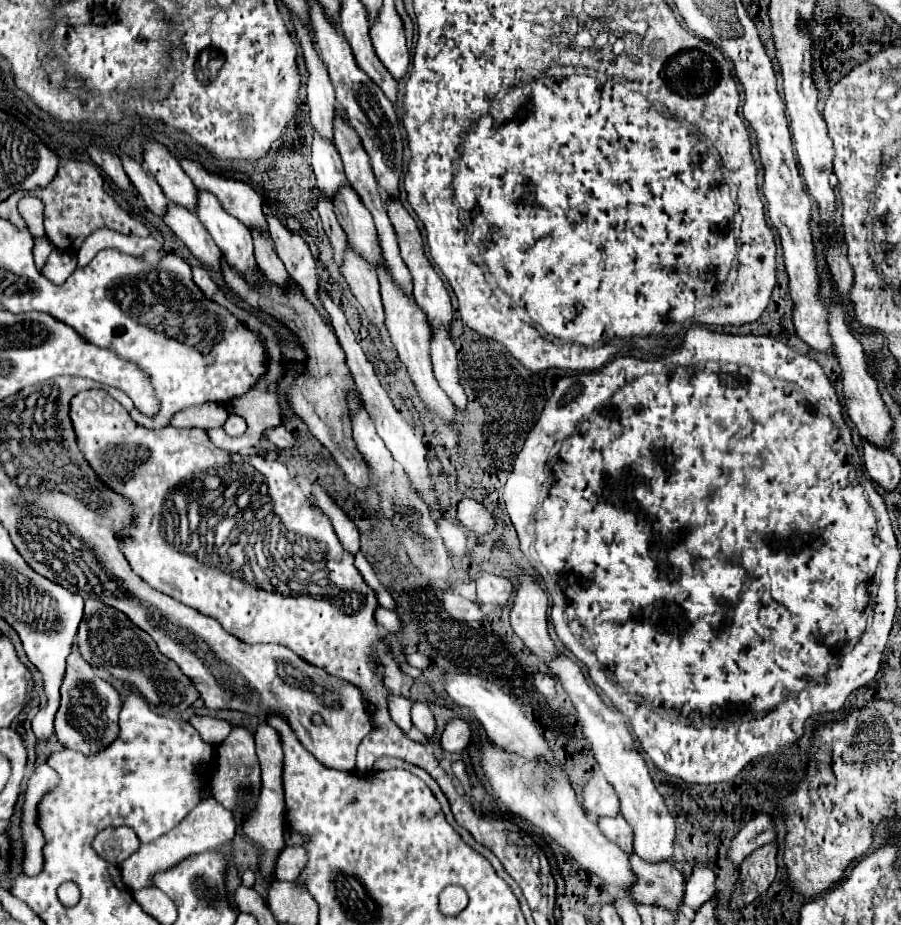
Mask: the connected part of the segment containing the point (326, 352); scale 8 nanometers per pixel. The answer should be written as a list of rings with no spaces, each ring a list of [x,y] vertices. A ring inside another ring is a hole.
[[[224,261],[224,279],[238,299],[246,301],[256,311],[268,313],[272,319],[276,319],[296,335],[300,347],[306,351],[304,373],[294,377],[292,385],[284,393],[284,399],[288,407],[294,411],[294,415],[306,423],[308,431],[332,453],[334,461],[340,465],[346,479],[358,489],[366,487],[368,471],[356,449],[356,443],[352,441],[348,405],[346,405],[346,395],[348,389],[354,387],[354,381],[352,375],[348,373],[348,367],[344,365],[344,351],[340,349],[334,331],[328,325],[324,325],[324,319],[316,313],[312,305],[308,305],[298,285],[296,289],[292,289],[292,293],[280,293],[276,285],[272,285],[266,277],[262,277],[262,289],[254,291],[248,287],[248,283],[244,283],[244,279],[236,271],[228,267],[226,261]],[[270,291],[272,291],[272,305],[270,305]]]

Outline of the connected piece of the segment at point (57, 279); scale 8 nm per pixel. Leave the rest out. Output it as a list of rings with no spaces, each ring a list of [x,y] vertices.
[[[54,249],[46,261],[46,279],[54,285],[62,285],[76,271],[76,255],[60,253]]]

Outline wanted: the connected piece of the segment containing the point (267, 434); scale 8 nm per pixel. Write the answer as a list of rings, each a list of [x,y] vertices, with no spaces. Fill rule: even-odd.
[[[280,425],[280,427],[270,427],[270,429],[266,429],[264,431],[264,435],[262,435],[264,439],[268,439],[268,441],[272,441],[276,447],[280,447],[280,449],[286,449],[286,447],[292,447],[294,445],[294,437]]]

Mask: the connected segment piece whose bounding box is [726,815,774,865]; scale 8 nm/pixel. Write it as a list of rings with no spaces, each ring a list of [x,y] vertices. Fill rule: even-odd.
[[[756,815],[746,827],[738,831],[738,835],[732,839],[726,859],[732,861],[734,865],[740,865],[754,849],[772,843],[774,839],[774,829],[770,825],[768,815]]]

